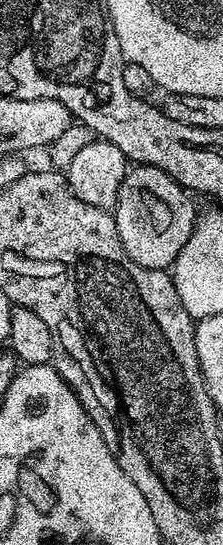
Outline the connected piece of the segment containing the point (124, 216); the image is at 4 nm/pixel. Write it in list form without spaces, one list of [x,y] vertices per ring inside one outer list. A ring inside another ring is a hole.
[[[135,165],[121,181],[119,200],[113,208],[117,233],[125,253],[133,261],[144,265],[167,265],[173,259],[173,246],[189,241],[195,228],[196,200],[173,177],[161,169]],[[192,199],[192,200],[191,200]],[[164,263],[164,264],[163,264]]]

